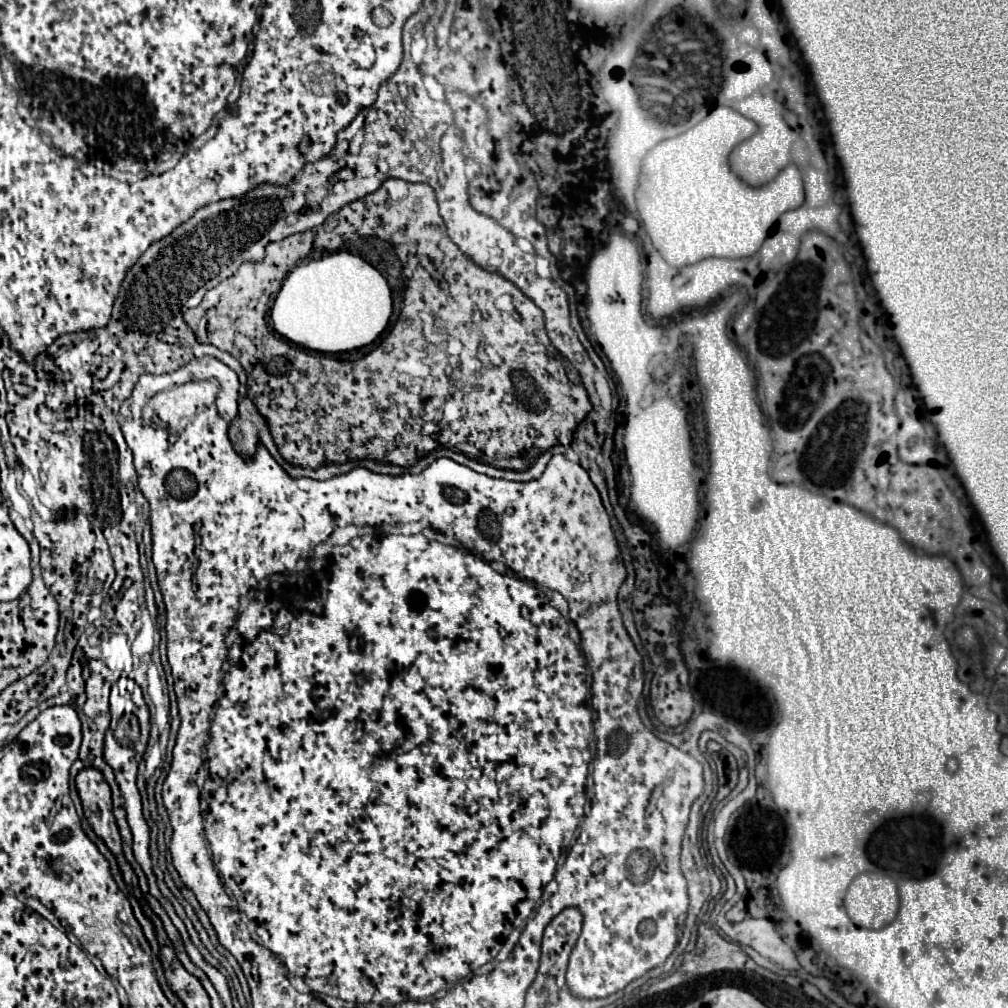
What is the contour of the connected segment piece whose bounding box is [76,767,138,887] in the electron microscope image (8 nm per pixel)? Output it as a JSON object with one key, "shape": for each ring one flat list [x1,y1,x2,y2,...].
{"shape":[[88,767,78,773,76,789,80,793,84,815,86,815,88,823,92,825,94,833,106,843,106,847,114,853,114,857,118,859,120,871,124,873,124,879,132,887,132,883,138,883,138,881,136,881,132,867,128,865,128,861,122,855,122,839,120,839,120,833,116,827,116,819,112,815,112,799,110,799,108,783,104,781,104,777,98,769]]}

